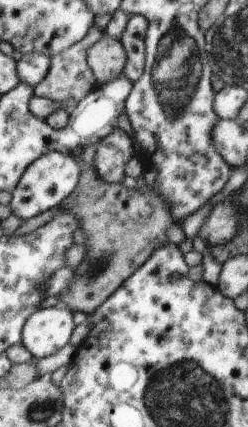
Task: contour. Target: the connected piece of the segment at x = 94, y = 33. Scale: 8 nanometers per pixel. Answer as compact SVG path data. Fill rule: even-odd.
M93 25L84 39L75 43L75 45L71 45L69 49L65 49L65 51L61 51L61 53L53 55L50 58L49 71L47 71L45 79L43 79L39 85L35 85L34 96L53 99L53 101L61 103L63 108L67 111L77 107L83 97L86 97L97 88L98 83L95 79L95 75L93 75L93 71L91 71L89 65L87 65L87 49L89 49L91 45L95 45L101 37L103 37L103 34L98 27Z

